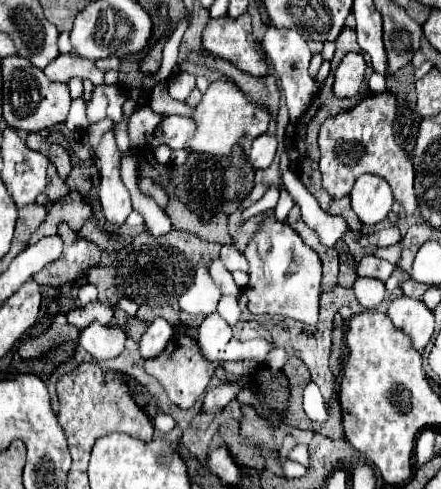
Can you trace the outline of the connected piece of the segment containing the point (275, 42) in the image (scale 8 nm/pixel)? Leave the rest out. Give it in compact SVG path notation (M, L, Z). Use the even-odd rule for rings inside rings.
M273 25L267 27L267 33L265 33L261 45L263 45L265 55L273 63L273 67L277 71L277 77L281 79L281 87L283 87L283 93L285 93L285 99L287 99L291 121L295 123L307 111L313 95L317 93L317 87L315 87L317 83L307 73L309 61L311 61L309 45L307 45L307 41L299 33L295 33L295 29L277 29Z

